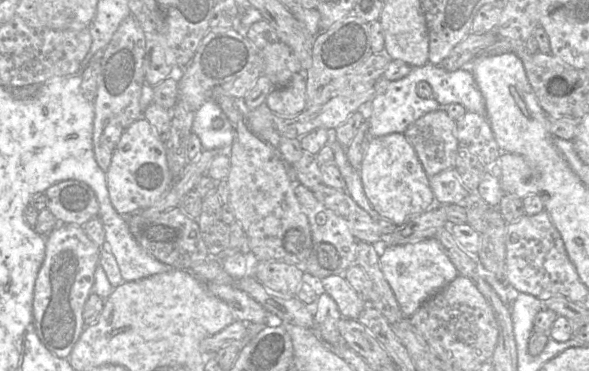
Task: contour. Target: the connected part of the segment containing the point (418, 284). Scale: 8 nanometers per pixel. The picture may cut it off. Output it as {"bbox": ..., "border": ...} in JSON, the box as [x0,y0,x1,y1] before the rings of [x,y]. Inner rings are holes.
{"bbox":[380,238,459,317],"border":[[[436,238],[416,243],[380,248],[380,264],[403,315],[411,317],[429,298],[444,289],[459,275]]]}

